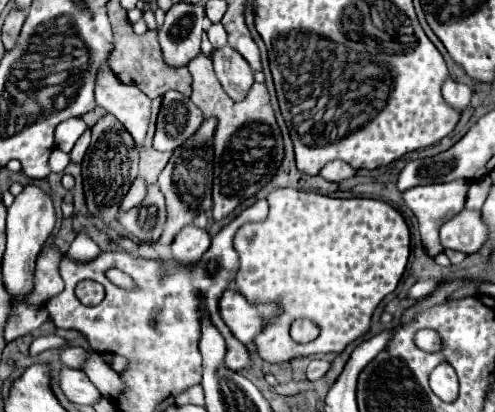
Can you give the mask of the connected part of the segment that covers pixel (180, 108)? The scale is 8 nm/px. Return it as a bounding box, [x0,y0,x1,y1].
[154,90,202,152]

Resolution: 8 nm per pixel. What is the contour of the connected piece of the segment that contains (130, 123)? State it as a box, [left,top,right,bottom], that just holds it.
[94,64,152,148]

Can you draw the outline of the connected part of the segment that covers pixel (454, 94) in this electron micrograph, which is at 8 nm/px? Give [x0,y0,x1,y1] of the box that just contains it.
[442,80,472,112]

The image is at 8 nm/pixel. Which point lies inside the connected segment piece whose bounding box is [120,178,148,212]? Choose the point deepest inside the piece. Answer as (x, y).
(137, 191)

